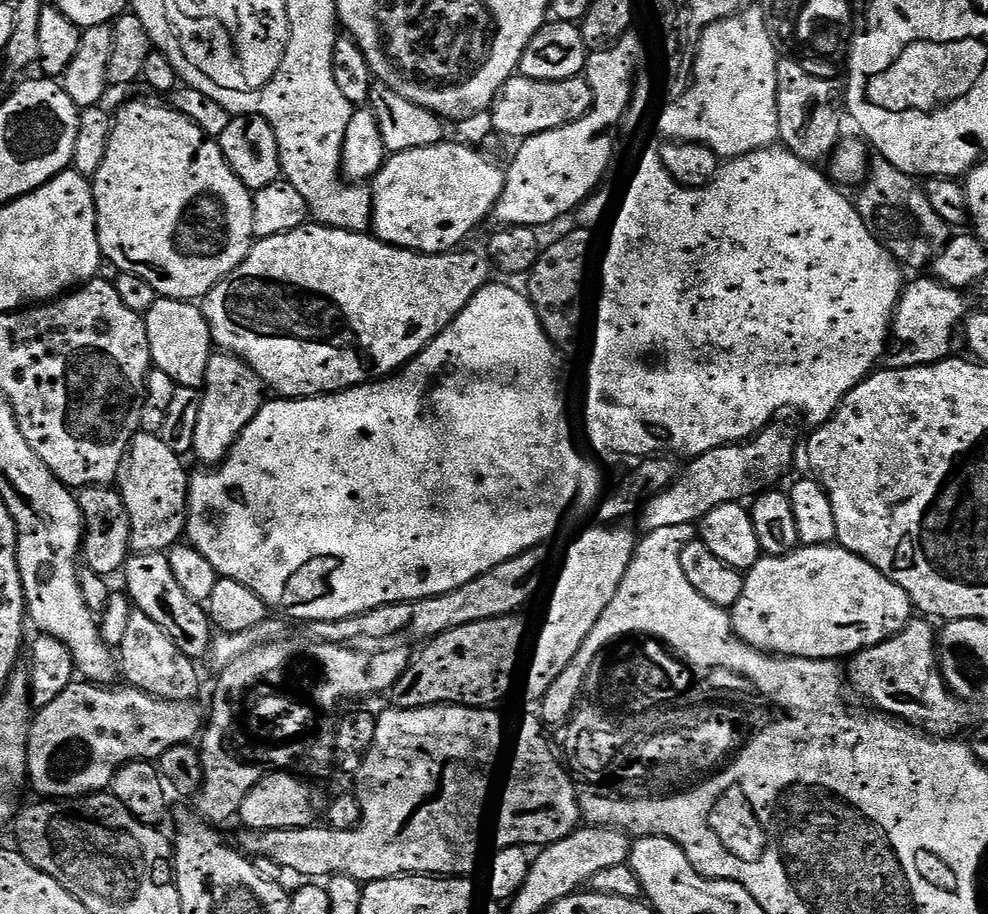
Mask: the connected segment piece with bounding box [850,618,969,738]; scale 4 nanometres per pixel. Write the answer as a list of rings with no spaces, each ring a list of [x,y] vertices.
[[[924,618],[913,619],[899,635],[851,657],[850,664],[856,671],[854,688],[869,700],[867,703],[873,709],[913,725],[933,737],[952,738],[963,726],[969,709],[945,683],[938,663],[938,632],[927,623],[931,624]]]

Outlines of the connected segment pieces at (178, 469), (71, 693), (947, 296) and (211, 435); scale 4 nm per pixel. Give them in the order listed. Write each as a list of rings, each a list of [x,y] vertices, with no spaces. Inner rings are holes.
[[[141,432],[128,443],[126,452],[119,464],[116,464],[116,490],[122,503],[123,517],[128,523],[130,548],[147,554],[149,552],[167,551],[177,543],[187,527],[187,489],[190,479],[185,473],[177,454],[160,438]]]
[[[73,682],[68,688],[62,690],[60,694],[49,705],[45,708],[37,711],[34,718],[36,721],[31,721],[30,727],[26,732],[26,768],[28,764],[28,780],[32,783],[32,788],[37,792],[37,797],[40,798],[80,798],[88,792],[91,788],[105,787],[106,784],[106,774],[111,773],[113,770],[120,767],[121,764],[126,764],[129,762],[144,762],[149,758],[148,756],[159,757],[162,752],[163,746],[180,746],[185,743],[183,732],[188,728],[188,712],[183,703],[177,702],[175,700],[155,700],[150,694],[145,692],[139,692],[138,689],[131,686],[123,686],[124,688],[116,688],[117,686],[97,686],[92,682],[80,682],[84,684],[79,684],[79,682]]]
[[[935,278],[916,280],[907,285],[900,293],[893,321],[894,340],[900,343],[894,360],[897,368],[913,368],[923,364],[933,364],[948,359],[952,348],[952,335],[956,327],[965,323],[970,307],[964,301],[965,293],[958,288],[951,288]]]
[[[231,354],[216,355],[220,356],[209,355],[203,365],[204,397],[200,400],[200,413],[196,416],[196,429],[192,432],[192,448],[200,460],[215,461],[229,447],[233,437],[252,419],[262,403],[261,385],[244,361]]]

